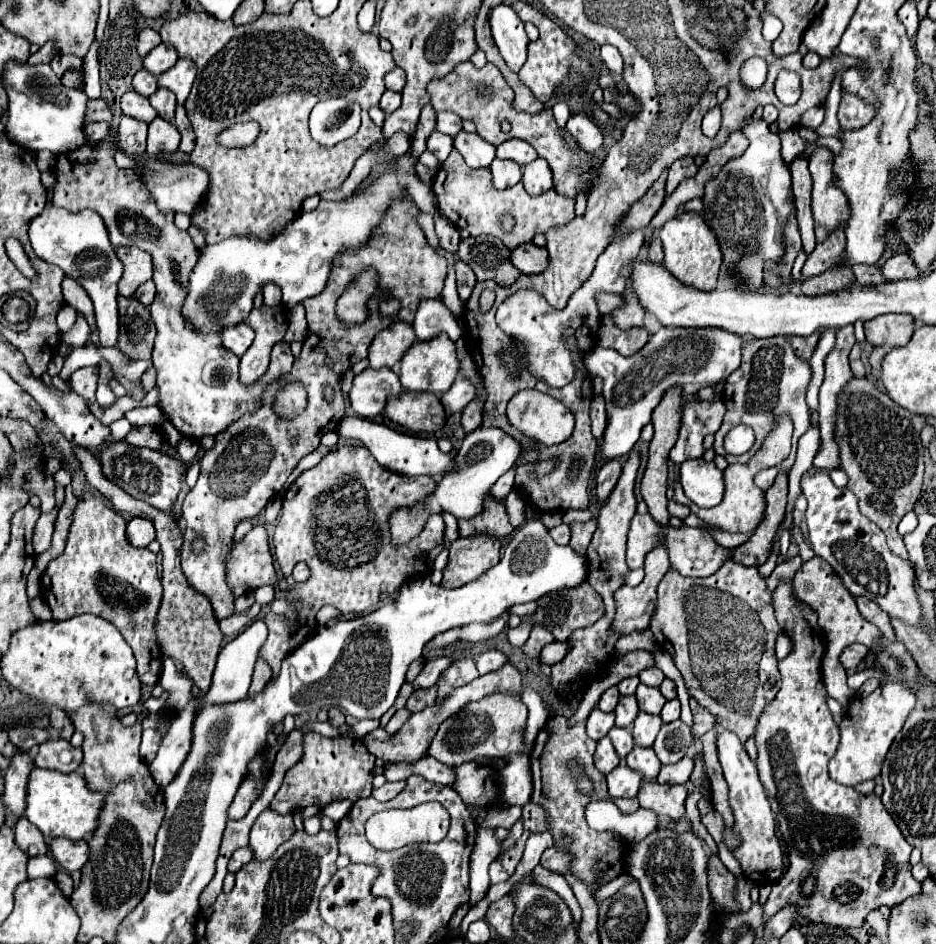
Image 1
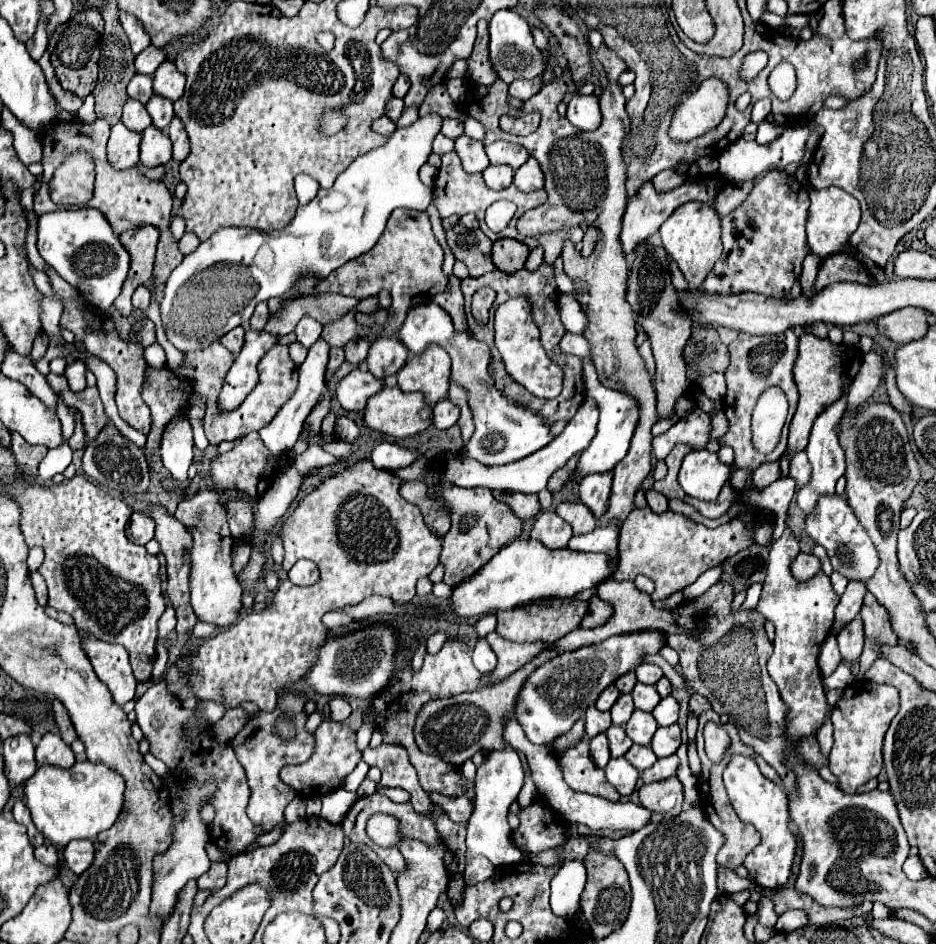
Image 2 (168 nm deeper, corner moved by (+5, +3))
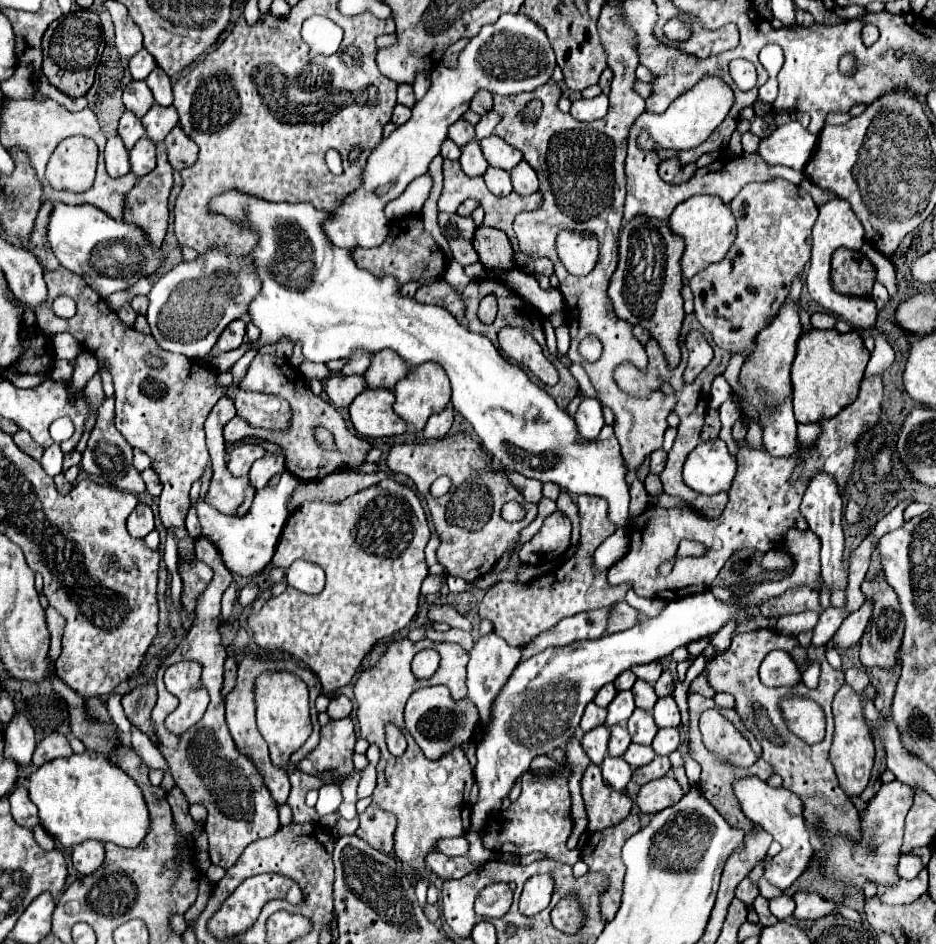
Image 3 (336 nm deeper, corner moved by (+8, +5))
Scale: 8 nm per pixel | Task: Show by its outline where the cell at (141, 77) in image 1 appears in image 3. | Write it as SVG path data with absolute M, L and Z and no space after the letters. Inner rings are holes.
M133 80L125 92L123 92L123 104L127 110L135 112L139 118L145 116L145 112L151 108L153 104L153 94L149 90L149 86L143 80Z

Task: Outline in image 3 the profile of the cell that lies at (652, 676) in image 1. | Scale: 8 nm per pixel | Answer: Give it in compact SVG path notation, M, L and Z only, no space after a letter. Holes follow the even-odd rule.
M651 662L651 664L643 664L643 666L633 666L631 672L633 672L637 678L641 678L641 680L645 680L645 682L649 682L649 684L655 684L657 678L661 676L663 668L661 668L661 662Z

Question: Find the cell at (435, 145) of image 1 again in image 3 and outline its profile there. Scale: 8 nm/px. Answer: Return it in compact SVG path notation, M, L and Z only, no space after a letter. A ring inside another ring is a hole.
M449 138L441 144L441 156L443 158L449 158L449 160L457 160L459 158L459 154L461 154L461 150L459 150L459 146L455 144L455 142L451 142Z

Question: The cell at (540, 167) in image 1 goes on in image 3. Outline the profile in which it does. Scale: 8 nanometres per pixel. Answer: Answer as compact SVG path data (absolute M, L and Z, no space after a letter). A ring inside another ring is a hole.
M521 160L513 170L511 170L511 180L513 180L513 190L521 196L529 196L533 192L537 192L539 182L537 182L537 174L535 170Z

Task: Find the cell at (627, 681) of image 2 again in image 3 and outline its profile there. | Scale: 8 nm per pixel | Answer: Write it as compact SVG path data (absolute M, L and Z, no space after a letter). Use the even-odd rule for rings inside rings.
M625 670L613 684L617 686L617 690L631 690L633 688L633 684L635 684L635 674L631 672L631 670Z

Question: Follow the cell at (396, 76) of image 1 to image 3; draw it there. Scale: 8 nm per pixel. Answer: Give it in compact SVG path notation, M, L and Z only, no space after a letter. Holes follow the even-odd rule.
M399 84L399 88L397 88L397 102L403 104L403 106L409 106L409 108L415 106L413 88L409 84Z

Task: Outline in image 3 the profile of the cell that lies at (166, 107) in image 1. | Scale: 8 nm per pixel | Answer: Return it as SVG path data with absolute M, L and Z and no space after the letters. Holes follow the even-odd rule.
M153 104L149 112L143 116L143 126L147 136L159 144L177 126L177 110L173 110L173 106L163 108Z

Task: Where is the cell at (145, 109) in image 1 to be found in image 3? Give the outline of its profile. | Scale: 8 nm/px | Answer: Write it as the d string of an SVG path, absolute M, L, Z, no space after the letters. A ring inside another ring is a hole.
M125 110L125 114L123 114L121 120L119 120L119 132L117 132L117 134L119 134L121 140L125 142L127 150L131 150L133 144L135 144L141 136L145 136L145 128L143 128L141 118L137 118L131 110Z

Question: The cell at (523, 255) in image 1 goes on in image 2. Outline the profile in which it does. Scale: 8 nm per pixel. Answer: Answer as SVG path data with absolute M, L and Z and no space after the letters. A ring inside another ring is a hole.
M500 238L492 244L492 262L498 270L506 274L514 274L520 268L524 268L528 254L530 254L528 246L512 238Z

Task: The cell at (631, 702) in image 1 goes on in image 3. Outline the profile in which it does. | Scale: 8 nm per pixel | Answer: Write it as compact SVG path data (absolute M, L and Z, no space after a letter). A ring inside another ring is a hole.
M619 692L617 698L607 706L607 726L613 724L625 724L629 716L633 714L635 704L633 704L633 694L631 692Z

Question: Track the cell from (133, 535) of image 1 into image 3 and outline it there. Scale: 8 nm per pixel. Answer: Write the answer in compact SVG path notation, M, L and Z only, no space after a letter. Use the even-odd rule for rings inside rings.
M139 504L127 518L127 530L133 538L145 538L153 528L153 512L147 504Z

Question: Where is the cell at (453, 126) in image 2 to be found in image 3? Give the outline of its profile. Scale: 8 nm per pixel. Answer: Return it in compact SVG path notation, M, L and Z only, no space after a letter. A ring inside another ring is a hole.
M457 120L453 126L449 126L449 138L451 138L457 146L465 146L467 142L471 142L471 140L475 138L473 124L469 124L467 120Z

